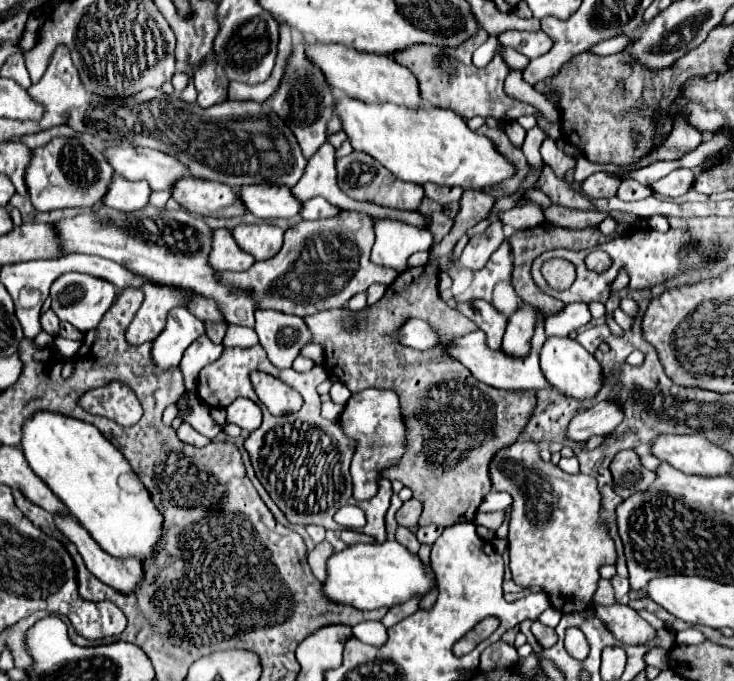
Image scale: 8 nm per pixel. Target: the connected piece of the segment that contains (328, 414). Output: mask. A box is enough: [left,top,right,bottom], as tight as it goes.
[321,402,345,420]

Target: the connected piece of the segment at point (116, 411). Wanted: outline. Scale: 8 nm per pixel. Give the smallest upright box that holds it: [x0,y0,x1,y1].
[79,382,141,426]

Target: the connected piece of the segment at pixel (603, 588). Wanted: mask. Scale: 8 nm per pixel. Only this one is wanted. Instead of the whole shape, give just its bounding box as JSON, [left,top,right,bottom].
[595,580,615,606]

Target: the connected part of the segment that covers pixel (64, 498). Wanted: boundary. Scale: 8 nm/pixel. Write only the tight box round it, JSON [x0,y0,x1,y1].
[21,412,163,562]

